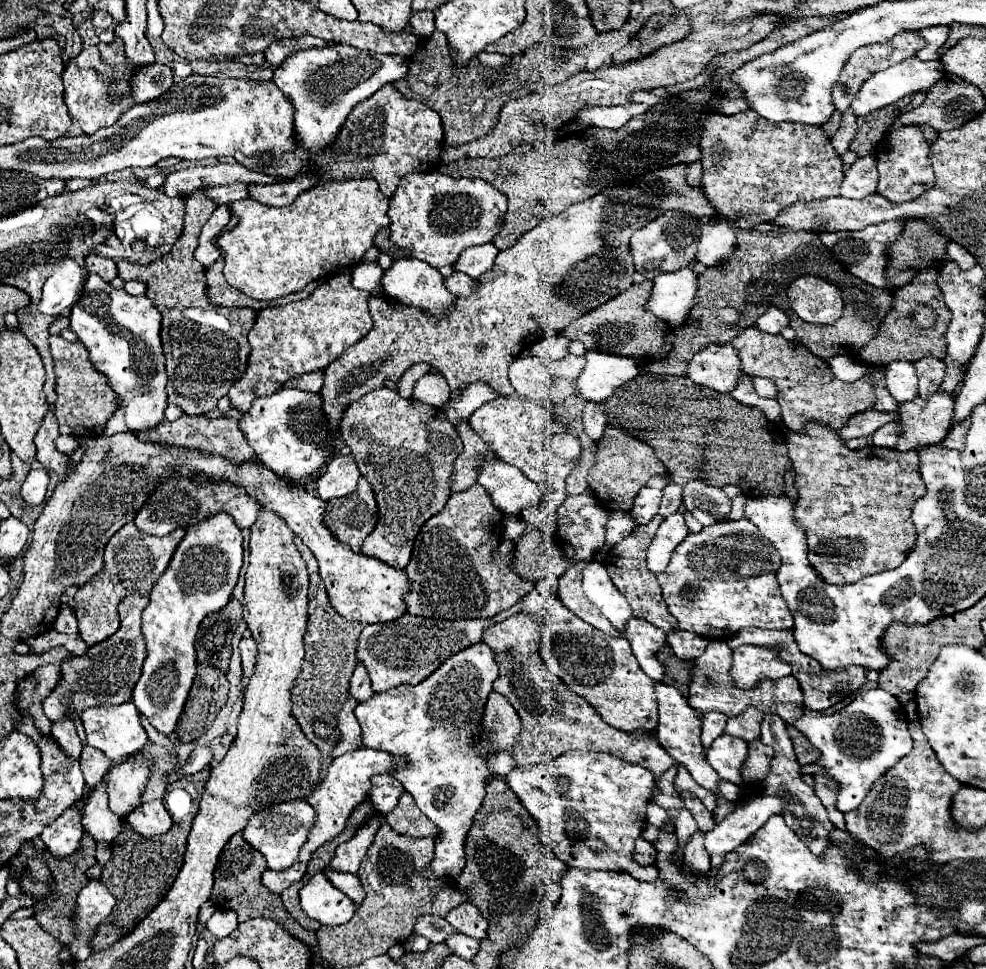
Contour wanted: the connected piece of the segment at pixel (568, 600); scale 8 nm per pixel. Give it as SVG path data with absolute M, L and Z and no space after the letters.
M574 566L568 572L564 572L564 576L558 582L558 598L564 602L564 606L568 610L572 610L584 622L592 624L594 628L602 630L604 634L608 634L612 638L620 636L620 632L612 626L612 622L584 596L580 582L582 582L582 568L580 566Z

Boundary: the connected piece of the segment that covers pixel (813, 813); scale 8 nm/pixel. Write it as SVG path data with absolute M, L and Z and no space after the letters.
M772 712L764 714L760 740L774 750L774 758L770 762L770 772L762 782L764 794L776 794L776 796L782 798L782 816L784 816L786 824L806 842L806 846L812 850L812 854L822 854L830 844L828 842L828 832L832 830L832 822L828 820L826 808L820 804L820 800L814 794L814 790L802 780L800 764L796 760L792 740L790 740L790 736L786 732L784 720L778 714L772 714Z

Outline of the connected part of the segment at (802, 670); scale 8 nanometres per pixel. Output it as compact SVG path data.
M748 628L748 630L740 630L740 634L734 634L728 640L728 646L734 650L742 644L756 644L756 646L768 646L768 648L778 648L778 654L792 666L792 676L800 682L802 692L804 692L804 706L810 710L826 710L832 704L840 702L844 696L850 696L854 692L858 692L866 678L864 678L864 668L860 666L848 666L848 668L840 668L840 670L824 670L814 658L808 658L806 654L802 654L796 648L796 642L792 638L790 630L760 630L760 628Z

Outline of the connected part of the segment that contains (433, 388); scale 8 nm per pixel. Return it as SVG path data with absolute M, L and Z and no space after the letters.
M428 372L416 382L412 398L422 404L430 404L434 408L444 408L444 402L448 402L450 398L450 388L446 378L438 372Z

